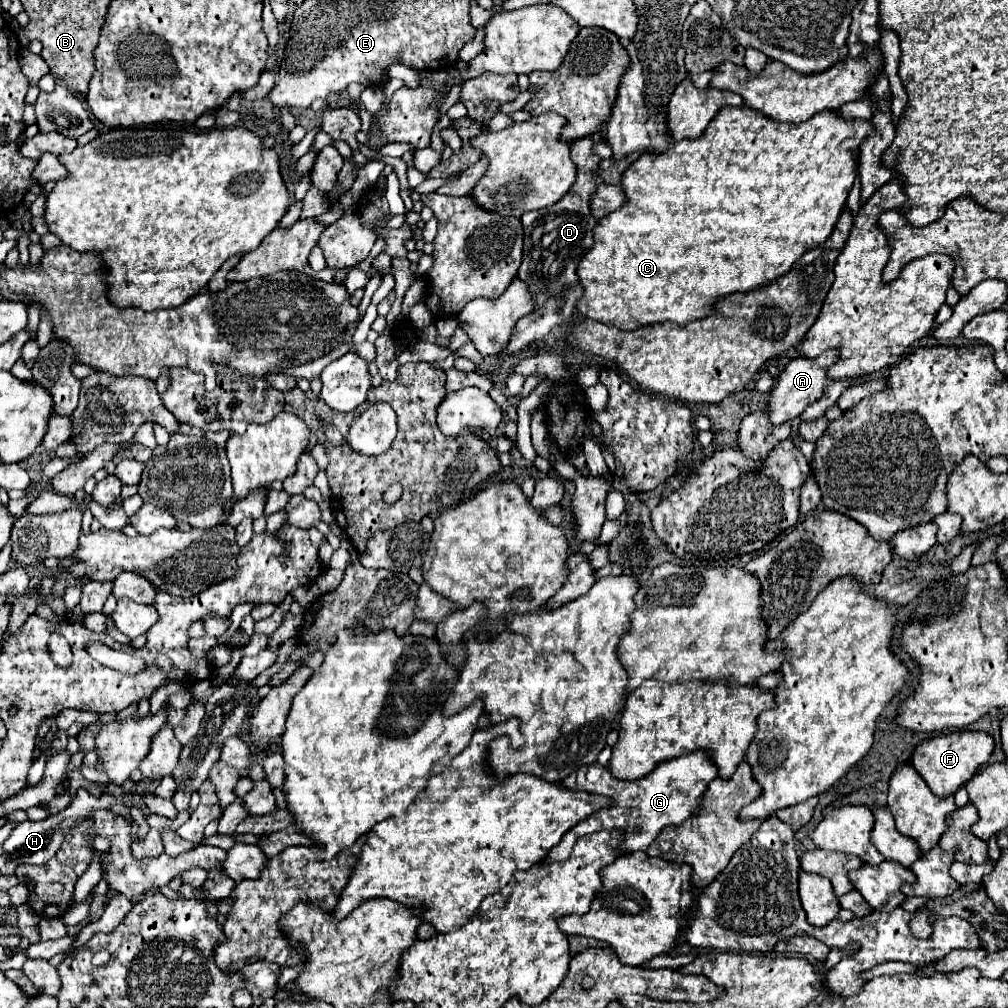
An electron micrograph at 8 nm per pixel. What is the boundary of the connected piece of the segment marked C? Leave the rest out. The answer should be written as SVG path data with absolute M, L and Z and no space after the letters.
M725 107L713 117L713 121L707 125L701 137L697 139L683 139L673 145L673 149L665 153L643 153L635 163L631 163L621 181L621 189L625 193L625 203L621 209L609 213L609 217L603 217L597 221L593 247L581 257L577 265L579 283L583 287L583 295L577 301L577 313L581 317L601 321L607 325L615 325L625 331L633 331L645 325L655 325L663 321L673 321L679 325L697 321L701 317L707 317L713 313L717 299L727 297L731 293L743 293L757 289L761 285L767 285L781 277L781 273L787 273L791 265L813 245L825 243L825 239L831 235L837 217L843 211L843 205L847 201L847 195L853 187L855 175L857 175L857 149L861 141L873 131L871 121L845 121L835 111L821 111L815 113L809 121L803 123L777 123L759 111L753 111L749 107Z

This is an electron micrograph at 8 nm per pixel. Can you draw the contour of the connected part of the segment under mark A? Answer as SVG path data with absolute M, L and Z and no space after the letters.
M825 351L821 353L819 357L815 359L793 359L789 361L789 365L781 371L777 383L773 385L771 393L769 393L769 399L767 399L767 415L769 415L769 423L771 425L781 425L781 423L787 423L795 417L799 417L803 413L803 409L817 401L821 395L823 395L823 385L827 385L827 369L833 365L833 361L837 359L835 355L837 351Z

